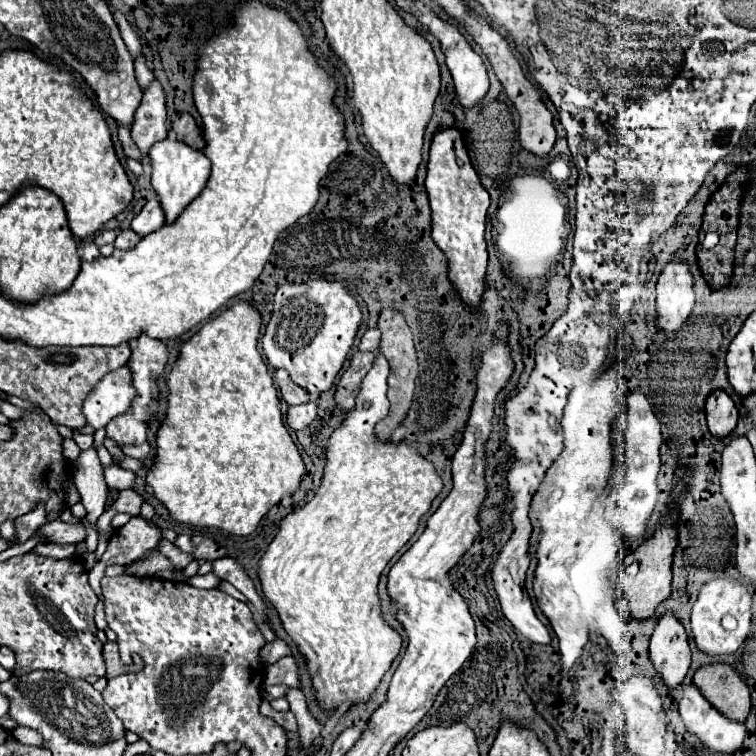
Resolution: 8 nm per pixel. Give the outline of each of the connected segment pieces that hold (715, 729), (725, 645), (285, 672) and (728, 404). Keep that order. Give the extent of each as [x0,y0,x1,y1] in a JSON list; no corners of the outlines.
[[678,683,746,753],[690,577,752,657],[266,657,300,689],[706,389,738,437]]

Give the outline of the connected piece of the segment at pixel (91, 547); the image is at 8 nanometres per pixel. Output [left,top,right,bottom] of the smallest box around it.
[81,517,98,552]

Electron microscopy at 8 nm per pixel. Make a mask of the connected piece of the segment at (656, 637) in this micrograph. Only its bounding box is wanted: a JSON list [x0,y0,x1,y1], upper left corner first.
[650,611,690,689]

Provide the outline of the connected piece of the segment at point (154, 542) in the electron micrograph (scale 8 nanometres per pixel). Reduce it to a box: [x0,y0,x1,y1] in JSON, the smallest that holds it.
[88,517,164,601]

